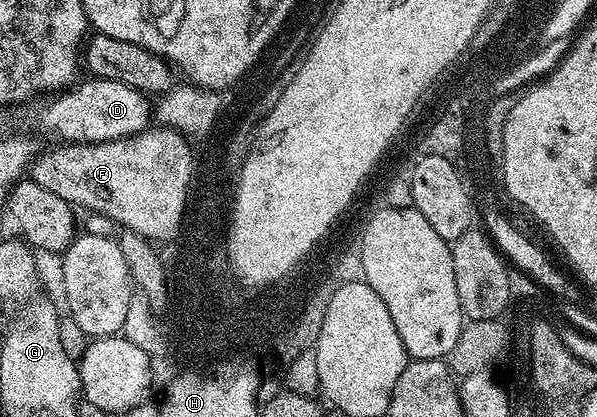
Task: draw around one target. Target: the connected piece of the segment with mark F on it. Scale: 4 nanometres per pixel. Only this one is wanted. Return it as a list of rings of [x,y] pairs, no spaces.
[[[150,126],[144,132],[137,132],[135,136],[99,144],[66,142],[58,146],[62,148],[54,148],[51,152],[43,151],[35,156],[28,169],[28,176],[40,186],[44,186],[44,190],[52,190],[56,198],[64,198],[64,202],[72,206],[78,207],[79,204],[87,213],[107,216],[115,225],[135,231],[150,242],[170,240],[182,224],[186,191],[190,188],[190,167],[193,166],[194,160],[190,157],[190,148],[186,144],[189,144],[187,137],[181,132],[161,126]]]

